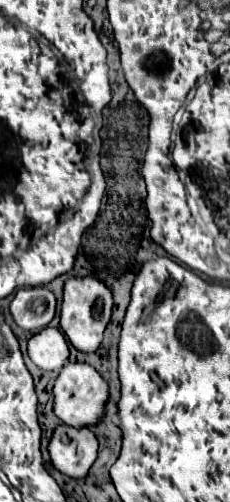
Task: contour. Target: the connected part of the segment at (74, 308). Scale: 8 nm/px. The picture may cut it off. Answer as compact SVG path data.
M84 277L84 279L68 279L64 285L64 301L62 301L62 315L60 315L60 327L64 335L70 339L70 343L78 351L96 351L98 345L102 343L102 333L110 321L112 315L112 293L110 289L94 279L94 277Z

